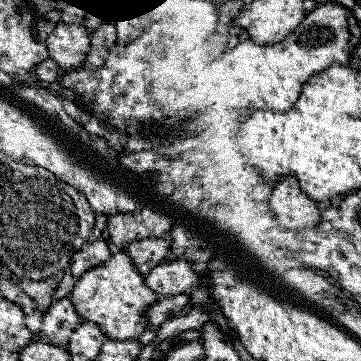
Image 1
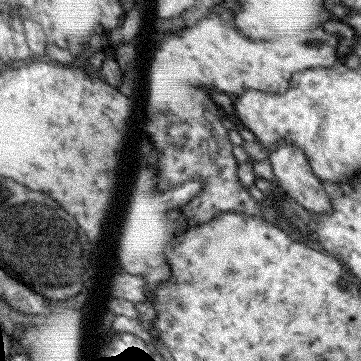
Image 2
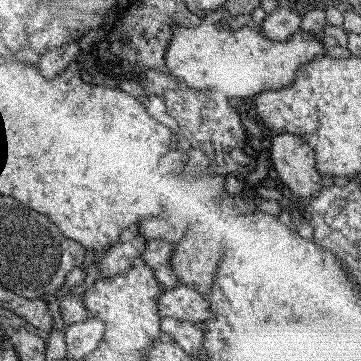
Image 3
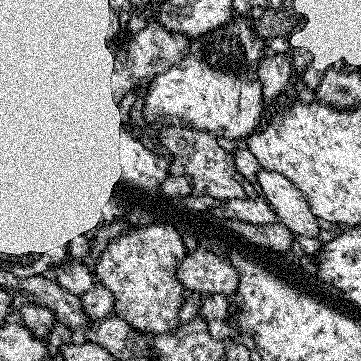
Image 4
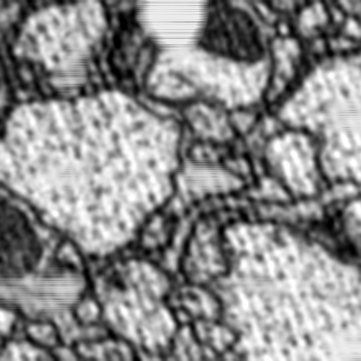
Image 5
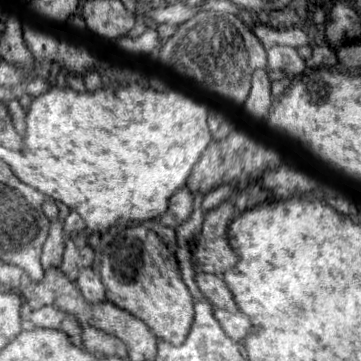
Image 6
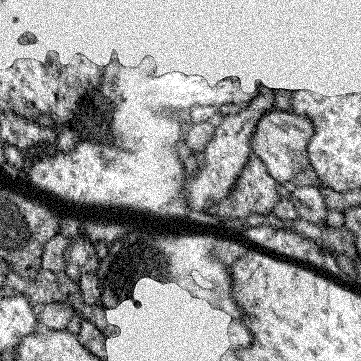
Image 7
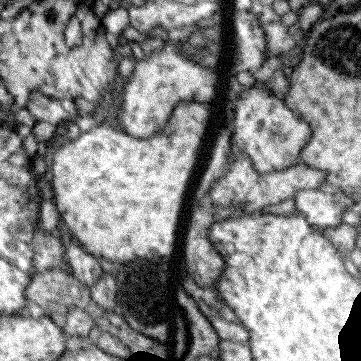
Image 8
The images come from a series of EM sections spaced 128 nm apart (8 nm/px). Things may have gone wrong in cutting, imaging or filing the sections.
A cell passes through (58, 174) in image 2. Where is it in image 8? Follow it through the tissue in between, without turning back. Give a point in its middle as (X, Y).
(130, 197)

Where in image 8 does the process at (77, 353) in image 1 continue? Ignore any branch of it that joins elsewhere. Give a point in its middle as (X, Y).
(104, 295)

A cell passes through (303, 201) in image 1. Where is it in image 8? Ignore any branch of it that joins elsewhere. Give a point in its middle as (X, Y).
(268, 131)

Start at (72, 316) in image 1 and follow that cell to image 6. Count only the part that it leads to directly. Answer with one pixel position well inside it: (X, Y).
(76, 255)

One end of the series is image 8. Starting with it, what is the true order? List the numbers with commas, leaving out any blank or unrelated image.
8, 7, 6, 5, 4, 3, 2, 1

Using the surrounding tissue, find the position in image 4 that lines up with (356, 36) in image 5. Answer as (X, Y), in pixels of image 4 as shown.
(334, 73)

